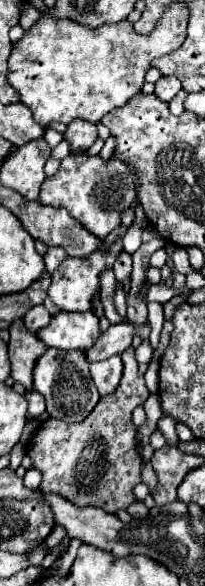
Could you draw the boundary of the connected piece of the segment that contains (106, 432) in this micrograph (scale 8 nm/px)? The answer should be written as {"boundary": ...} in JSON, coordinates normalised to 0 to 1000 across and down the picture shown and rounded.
{"boundary":[[[610,596],[590,613],[610,630],[571,667],[532,677],[493,677],[415,718],[337,725],[278,715],[229,715],[132,759],[132,776],[161,783],[161,797],[210,804],[200,838],[259,838],[385,865],[463,862],[532,875],[620,869],[659,855],[639,834],[688,824],[698,783],[668,770],[668,735],[639,722],[639,701],[668,691],[698,691],[727,677],[707,647],[668,633],[659,596]]]}

